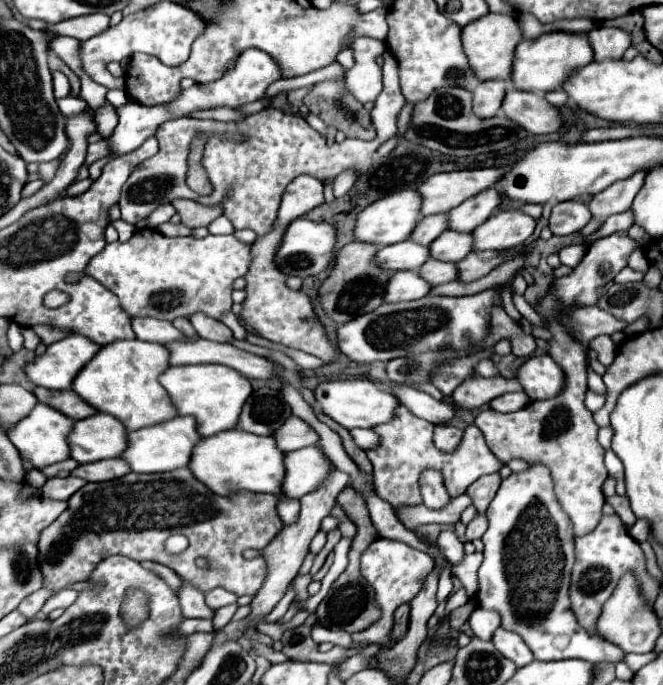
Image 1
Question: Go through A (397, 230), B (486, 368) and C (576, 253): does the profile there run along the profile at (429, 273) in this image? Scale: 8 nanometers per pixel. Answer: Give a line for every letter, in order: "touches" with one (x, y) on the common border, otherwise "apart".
A: apart
B: apart
C: apart

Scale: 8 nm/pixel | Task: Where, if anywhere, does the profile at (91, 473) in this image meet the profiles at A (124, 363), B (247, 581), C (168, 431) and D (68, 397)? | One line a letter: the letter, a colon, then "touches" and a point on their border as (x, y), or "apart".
A: apart
B: touches (109, 479)
C: touches (125, 462)
D: apart

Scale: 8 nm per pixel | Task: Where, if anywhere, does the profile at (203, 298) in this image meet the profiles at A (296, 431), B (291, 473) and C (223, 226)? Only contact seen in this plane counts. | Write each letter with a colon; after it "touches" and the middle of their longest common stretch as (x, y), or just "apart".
A: apart
B: apart
C: touches (220, 234)

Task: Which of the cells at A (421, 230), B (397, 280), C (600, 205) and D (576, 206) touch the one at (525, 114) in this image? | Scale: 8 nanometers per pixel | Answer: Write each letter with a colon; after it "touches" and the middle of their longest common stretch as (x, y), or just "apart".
A: apart
B: apart
C: apart
D: apart

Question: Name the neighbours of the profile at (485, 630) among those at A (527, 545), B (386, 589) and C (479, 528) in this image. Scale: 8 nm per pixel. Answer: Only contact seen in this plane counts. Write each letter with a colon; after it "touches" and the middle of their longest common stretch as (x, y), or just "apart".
A: touches (492, 609)
B: apart
C: apart

